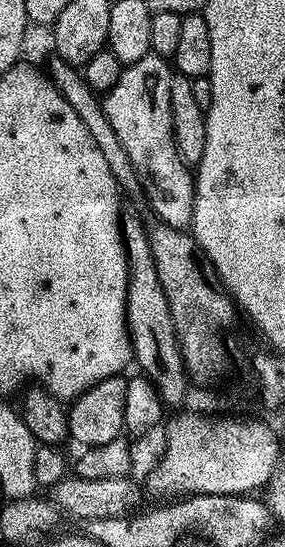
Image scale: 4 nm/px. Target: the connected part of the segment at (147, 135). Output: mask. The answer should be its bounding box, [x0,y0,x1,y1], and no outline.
[101,52,194,231]

